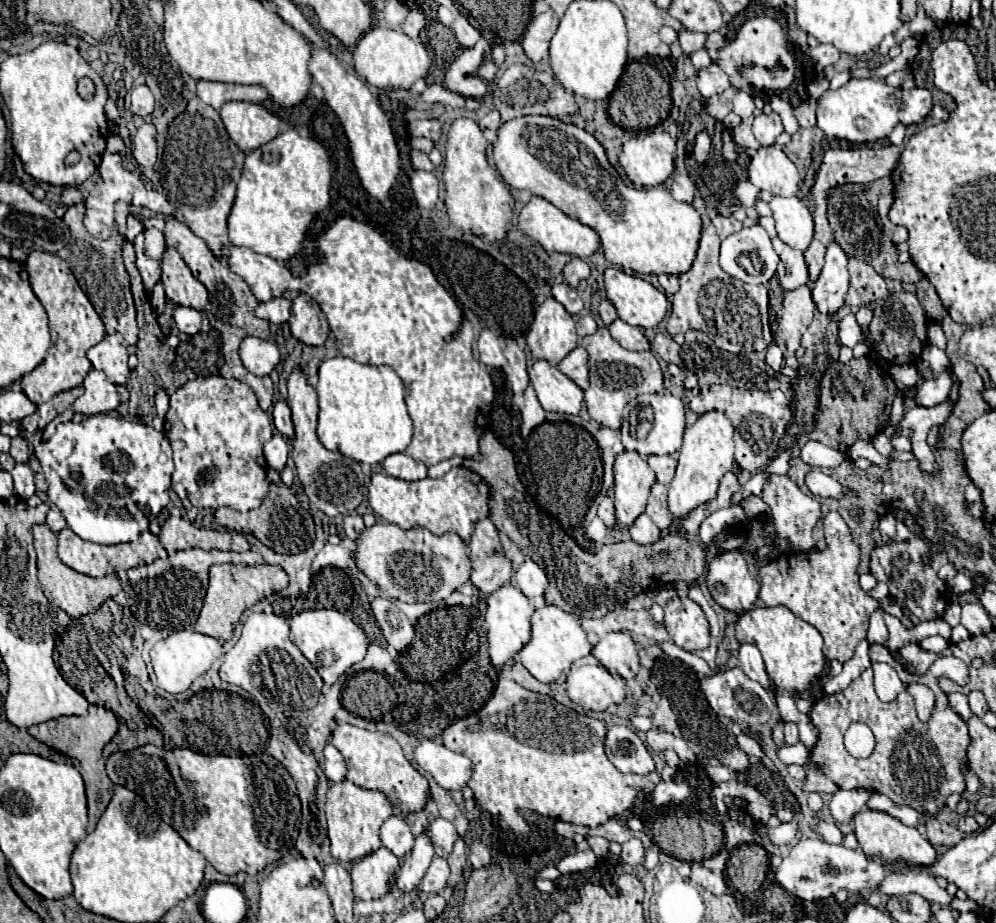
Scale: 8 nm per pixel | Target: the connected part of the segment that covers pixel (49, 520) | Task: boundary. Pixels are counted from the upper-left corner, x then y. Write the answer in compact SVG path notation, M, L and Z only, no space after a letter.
M50 507L48 515L46 515L46 525L48 525L54 533L58 533L58 531L62 531L62 529L66 527L66 521L64 521L64 517L60 515L60 511L58 511L56 507Z

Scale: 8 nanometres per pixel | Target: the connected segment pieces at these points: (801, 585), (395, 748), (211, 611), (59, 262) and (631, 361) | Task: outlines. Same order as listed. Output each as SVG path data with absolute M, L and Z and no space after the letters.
M830 511L824 517L824 539L824 549L792 551L764 563L760 567L762 585L758 597L766 607L784 605L794 615L814 625L824 639L826 659L846 663L852 659L856 645L866 639L868 619L880 603L858 585L860 547L854 543L850 527L836 511Z
M340 723L332 731L330 743L346 759L346 767L348 767L346 779L350 779L354 785L364 787L364 789L378 789L378 791L386 793L388 801L404 813L424 809L424 805L428 801L428 781L424 775L420 775L410 765L410 761L402 753L402 747L398 745L398 741L392 739L388 733L366 731L366 729L348 725L348 723Z
M212 565L210 569L210 585L204 597L204 607L198 615L198 621L194 625L194 631L202 635L210 635L222 641L228 641L234 633L234 627L240 619L240 615L252 607L254 603L262 601L264 597L284 589L288 585L288 575L282 567L274 565Z
M32 251L26 261L26 271L30 275L30 285L40 303L48 313L52 345L46 359L28 375L22 377L22 391L36 405L50 401L56 393L68 391L82 385L84 377L92 369L92 363L86 357L86 351L100 343L106 335L104 323L88 301L86 293L80 289L76 277L68 269L68 263L54 253Z
M598 327L594 335L582 337L580 345L590 355L590 387L584 393L588 413L594 421L618 431L622 423L622 409L630 399L644 393L658 393L662 389L662 369L658 359L652 351L626 351L610 337L606 327Z

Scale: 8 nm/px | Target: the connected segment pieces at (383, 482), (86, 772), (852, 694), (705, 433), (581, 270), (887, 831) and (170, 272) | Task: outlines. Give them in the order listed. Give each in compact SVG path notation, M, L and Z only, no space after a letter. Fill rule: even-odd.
M452 467L440 479L426 477L422 481L404 481L404 479L396 479L392 475L386 475L386 473L374 473L370 487L368 487L368 503L374 509L374 513L386 523L394 523L402 529L410 529L416 525L426 527L434 535L442 535L442 533L452 531L452 533L458 533L464 541L468 541L470 533L474 529L474 523L488 515L488 487L480 475L476 475L474 471L468 471L466 467Z
M90 705L90 713L86 717L58 717L40 725L34 725L32 729L28 729L28 733L32 737L36 737L38 741L46 743L48 747L52 747L54 751L80 761L80 773L84 783L86 783L86 797L88 797L88 833L94 831L100 815L106 811L112 795L114 795L114 783L108 779L106 771L104 771L104 759L102 759L102 747L116 735L118 731L118 719L112 711L98 707L98 705Z
M872 645L870 661L882 661L892 665L904 687L910 683L922 683L930 687L936 695L936 707L932 711L930 721L922 723L918 719L914 697L906 689L892 703L880 701L874 691L872 669L866 669L860 673L860 677L856 677L856 681L852 681L852 685L848 685L848 689L834 695L824 695L814 703L810 719L818 729L818 743L812 749L812 759L824 771L824 775L830 777L840 789L864 787L868 791L888 795L898 805L908 805L920 813L936 815L940 809L946 807L946 799L952 793L964 791L964 777L960 765L966 761L966 749L970 745L968 727L948 707L946 693L938 687L938 677L947 677L958 685L966 685L968 667L952 655L943 656L936 659L936 663L928 669L926 675L918 677L904 671L904 667L892 657L886 645ZM854 721L866 723L876 737L876 749L868 759L854 759L842 743L844 731Z
M710 411L698 417L698 421L686 427L684 445L680 449L676 475L668 487L668 509L674 519L684 521L688 513L712 499L716 499L718 483L726 471L734 467L734 443L732 423L722 411Z
M574 257L570 263L566 263L566 267L564 267L562 273L564 273L566 281L568 281L572 287L576 287L580 279L586 279L586 277L590 275L590 267L588 267L586 261Z
M862 809L854 815L854 835L864 849L866 857L882 857L886 863L890 861L906 861L910 865L930 865L936 859L934 847L918 833L916 827L908 827L902 821L896 821L894 817L888 817L888 813L880 813L874 809Z
M172 247L166 249L162 259L162 285L166 289L166 297L174 305L184 305L202 311L208 303L206 287L190 273L184 259Z

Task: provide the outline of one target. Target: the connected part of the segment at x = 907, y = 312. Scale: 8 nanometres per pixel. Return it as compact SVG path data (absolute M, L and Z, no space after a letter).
M904 289L876 303L874 319L868 327L872 335L880 335L880 339L876 341L876 349L892 365L910 365L920 355L922 347L926 345L926 329L928 329L928 319L924 315L924 309L920 307L916 295Z

